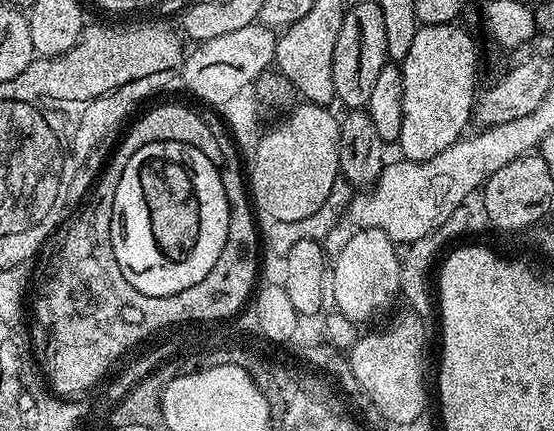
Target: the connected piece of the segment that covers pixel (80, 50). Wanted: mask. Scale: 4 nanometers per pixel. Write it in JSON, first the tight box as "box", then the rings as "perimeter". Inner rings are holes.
{"box":[32,23,183,101],"perimeter":[[[102,23],[95,27],[87,26],[76,45],[72,45],[68,53],[58,55],[58,61],[52,61],[52,65],[48,65],[48,73],[40,73],[38,77],[32,75],[32,95],[98,101],[113,91],[126,89],[132,81],[165,76],[173,72],[173,67],[178,69],[183,65],[183,40],[175,28],[174,31],[162,23],[142,23],[139,27],[105,27]],[[72,59],[94,59],[94,63],[88,63],[86,71],[86,65],[72,65]]]}

